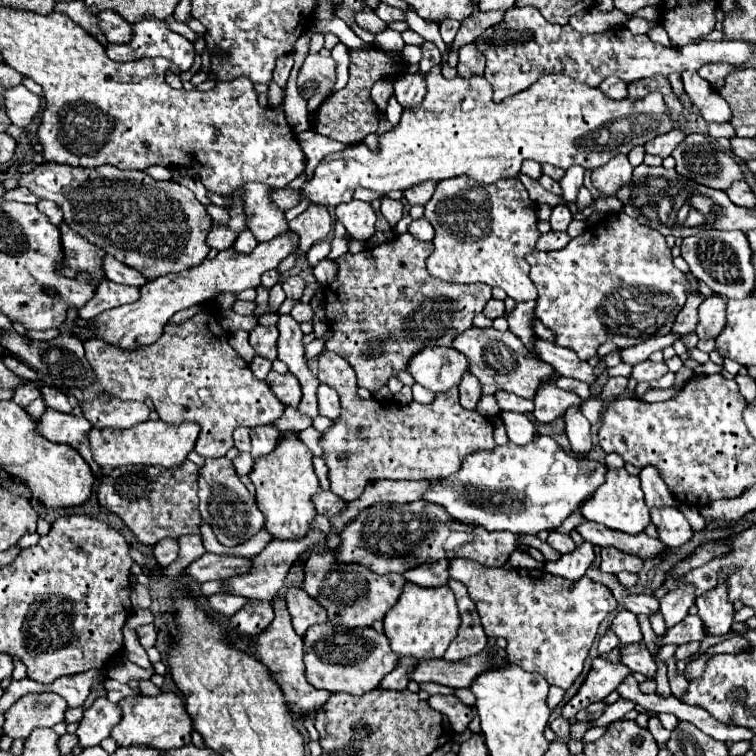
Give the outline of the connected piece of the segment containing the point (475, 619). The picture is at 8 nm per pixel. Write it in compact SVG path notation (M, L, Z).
M451 581L449 587L457 597L457 605L459 605L459 613L461 613L461 627L459 627L457 637L451 641L449 649L445 651L443 659L457 661L457 659L467 659L471 655L485 651L487 635L481 627L475 603L469 599L465 585L461 581Z

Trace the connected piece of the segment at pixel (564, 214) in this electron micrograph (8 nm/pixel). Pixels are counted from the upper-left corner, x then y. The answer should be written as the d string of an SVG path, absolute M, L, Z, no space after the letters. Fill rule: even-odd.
M557 205L557 207L553 207L553 211L551 211L549 223L551 223L551 229L553 229L553 231L567 231L567 225L571 223L571 219L573 219L571 211L569 211L565 205Z

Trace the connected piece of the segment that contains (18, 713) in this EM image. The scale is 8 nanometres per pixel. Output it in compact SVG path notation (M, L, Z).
M29 693L13 703L5 713L3 731L25 739L37 727L53 727L65 719L67 701L57 693Z

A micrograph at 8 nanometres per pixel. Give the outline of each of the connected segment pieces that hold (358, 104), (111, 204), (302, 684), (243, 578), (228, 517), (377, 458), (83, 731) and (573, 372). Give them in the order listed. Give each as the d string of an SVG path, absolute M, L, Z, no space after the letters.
M367 47L367 49L349 49L349 83L341 91L333 93L323 101L323 105L313 113L311 127L335 141L341 141L345 145L361 143L369 133L377 131L379 125L379 113L375 109L375 103L371 99L371 87L379 79L395 79L407 71L407 63L403 61L401 53L383 51L379 47Z
M41 163L35 165L31 173L21 175L21 183L39 199L51 199L65 213L65 223L83 235L93 245L105 249L109 255L129 267L141 271L147 279L157 279L167 273L185 271L201 263L207 257L209 245L205 243L209 227L213 225L207 209L197 201L193 191L175 181L157 181L145 171L121 171L113 165L101 165L95 169L71 167L61 163Z
M273 599L271 601L273 609L275 609L275 619L269 625L269 629L265 633L261 633L259 637L255 637L255 647L253 647L253 655L257 659L261 659L261 663L265 663L273 675L273 679L277 679L277 683L281 685L287 703L293 703L293 715L301 715L305 717L311 711L317 711L319 707L323 707L323 703L329 699L329 691L321 691L309 685L309 681L305 679L305 667L303 667L303 639L295 633L293 625L291 625L291 617L287 611L285 601L281 599Z
M309 531L309 535L305 535L305 539L273 539L263 553L259 553L257 557L253 557L253 571L247 575L237 575L231 577L227 581L223 581L227 587L227 593L233 595L241 595L241 597L249 597L249 599L261 599L261 601L271 601L279 589L283 587L283 581L289 573L289 569L301 559L303 553L311 551L313 547L327 547L327 533L321 531Z
M225 457L205 459L205 465L201 467L199 473L201 473L199 475L199 511L203 521L207 521L213 527L215 537L221 545L225 547L241 545L263 529L265 517L257 509L257 503L255 499L251 499L251 493L247 491L247 487L237 477L229 459Z
M323 351L319 357L319 381L333 387L341 397L341 417L321 435L323 459L329 467L331 491L339 495L343 501L355 501L365 485L375 479L435 479L447 477L461 467L461 459L479 449L493 449L493 423L477 411L467 411L459 403L459 389L435 393L433 403L395 403L395 401L377 401L377 399L361 399L357 395L357 379L355 371L349 367L345 359L331 351Z
M99 697L85 711L85 717L79 723L77 737L81 747L99 745L105 737L111 735L111 729L121 721L121 707L117 703L109 703L109 699Z
M535 339L535 351L545 363L549 363L563 377L573 377L587 385L593 385L597 381L595 369L587 361L577 359L577 353L569 351L567 347L557 347L543 339Z

